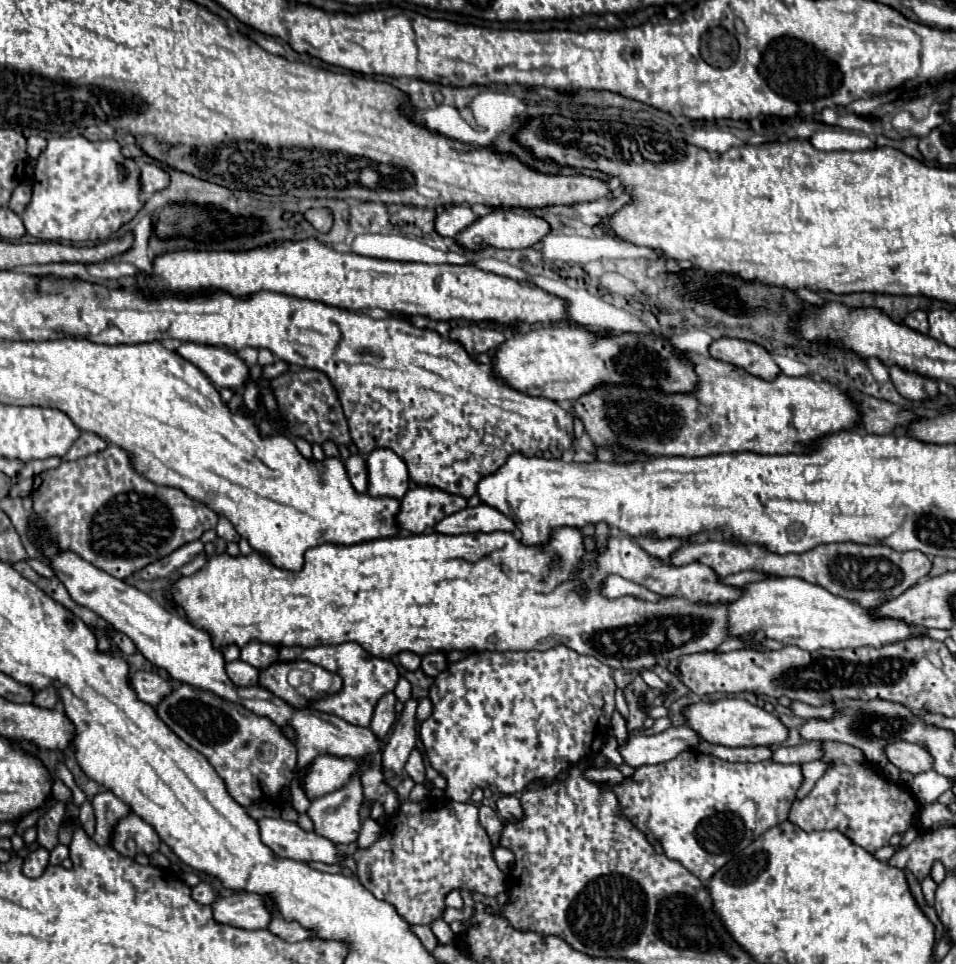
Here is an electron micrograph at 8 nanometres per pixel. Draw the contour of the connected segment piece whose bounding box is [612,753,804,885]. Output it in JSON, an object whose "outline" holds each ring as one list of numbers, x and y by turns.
{"outline":[[680,753,672,761,638,767,632,777,624,779,624,783,612,789,618,795,618,803,624,815,632,819,638,829,646,831,652,843,658,839,668,859,680,861,706,885,714,877,714,871,722,869,758,835,788,819,788,811,802,781,804,775,800,765,780,765,774,761,730,763,712,755,698,755,696,759,690,759,690,753]]}

